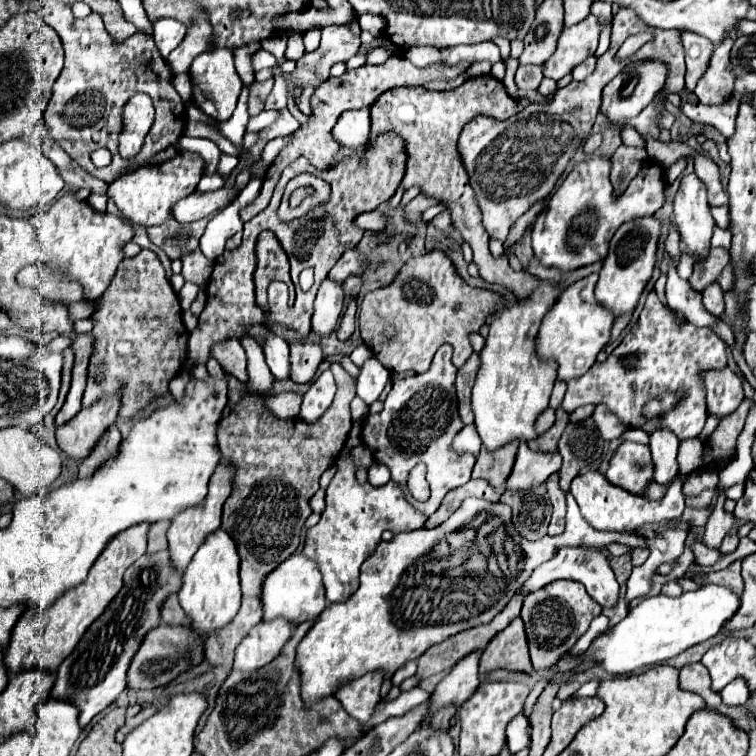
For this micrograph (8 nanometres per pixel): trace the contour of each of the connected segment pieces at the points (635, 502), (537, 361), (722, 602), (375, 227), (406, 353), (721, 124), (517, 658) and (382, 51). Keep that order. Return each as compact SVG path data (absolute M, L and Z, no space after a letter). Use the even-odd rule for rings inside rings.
M588 471L586 475L578 475L570 486L570 491L574 495L574 499L578 501L578 507L582 511L582 517L600 531L632 531L632 529L640 529L644 525L650 523L662 523L662 521L672 521L682 517L684 513L684 493L682 493L682 479L676 479L668 493L660 499L660 501L650 501L646 497L638 497L632 495L616 485L610 485L606 481L604 475L600 475L598 471Z
M532 259L526 267L530 275L540 279L540 285L520 299L516 305L500 309L490 323L490 335L486 339L486 347L480 355L480 371L472 389L472 409L476 417L476 429L486 449L498 449L510 441L530 441L536 435L534 423L538 415L548 407L548 399L556 381L556 365L554 361L544 361L536 353L536 337L542 325L544 315L558 301L560 293L576 283L580 277L599 272L602 261L590 267L582 267L576 271L558 271L540 265Z
M706 585L698 591L686 591L680 597L656 595L630 609L628 617L612 631L602 633L582 657L582 663L596 661L610 675L626 675L638 667L654 665L680 655L682 651L712 639L722 625L738 611L740 597L722 585Z
M377 210L370 213L362 213L354 219L354 224L365 230L381 231L386 223L386 215Z
M428 251L422 257L408 259L390 285L364 295L358 313L360 335L366 347L386 369L390 369L390 373L424 373L436 349L444 343L454 347L452 361L456 367L462 367L472 355L470 335L480 331L488 313L498 311L498 307L506 303L504 297L492 291L466 285L458 277L448 255L442 251ZM386 325L398 329L394 341L386 341L382 333Z
M732 95L718 107L705 107L701 103L687 102L683 107L684 115L694 123L716 127L726 139L734 133L734 119L738 115L738 95Z
M516 617L504 631L500 631L484 649L480 657L480 675L496 669L532 673L528 655L528 641L524 635L524 623Z
M387 43L384 47L378 47L376 49L372 49L372 51L369 51L366 63L371 65L382 64L393 53L399 53L398 48L391 43Z

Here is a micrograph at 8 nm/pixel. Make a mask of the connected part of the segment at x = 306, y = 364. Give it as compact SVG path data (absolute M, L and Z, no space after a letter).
M290 341L290 379L294 383L308 383L324 359L320 343Z

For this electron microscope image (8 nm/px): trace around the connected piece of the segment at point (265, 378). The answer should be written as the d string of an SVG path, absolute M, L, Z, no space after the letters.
M242 335L240 343L248 355L248 387L252 389L252 395L268 391L274 383L274 377L264 361L262 347L250 335Z

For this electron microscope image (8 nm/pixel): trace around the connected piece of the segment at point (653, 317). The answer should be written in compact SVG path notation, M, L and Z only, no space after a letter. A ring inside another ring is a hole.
M654 291L648 293L648 299L646 299L646 305L638 317L638 323L626 333L626 337L622 339L622 343L608 355L606 363L594 363L588 373L584 373L582 377L578 379L570 379L568 381L568 391L566 391L566 397L562 401L562 407L572 413L574 409L582 407L582 405L606 405L610 407L618 417L622 417L622 421L642 429L646 429L648 433L656 427L656 425L662 425L662 427L668 427L670 431L676 433L678 439L690 439L690 437L698 437L704 429L704 423L706 423L706 405L704 405L704 389L702 389L702 379L700 375L706 373L706 371L712 371L712 369L722 369L728 365L728 351L726 351L726 345L712 333L710 327L694 327L692 323L688 321L678 321L676 315L666 309ZM662 391L686 391L688 397L670 413L662 415L662 417L656 417L654 421L650 421L648 425L640 419L640 413L642 413L642 407L646 401L658 397Z

